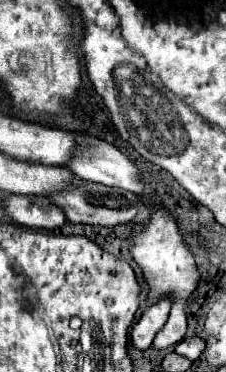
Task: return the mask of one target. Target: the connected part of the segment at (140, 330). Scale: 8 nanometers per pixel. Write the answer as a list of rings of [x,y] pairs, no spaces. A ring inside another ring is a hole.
[[[161,300],[157,302],[155,306],[147,308],[141,316],[141,320],[133,326],[131,330],[131,344],[137,348],[137,350],[147,350],[155,338],[155,334],[163,328],[165,320],[167,320],[167,314],[169,314],[169,300]]]

